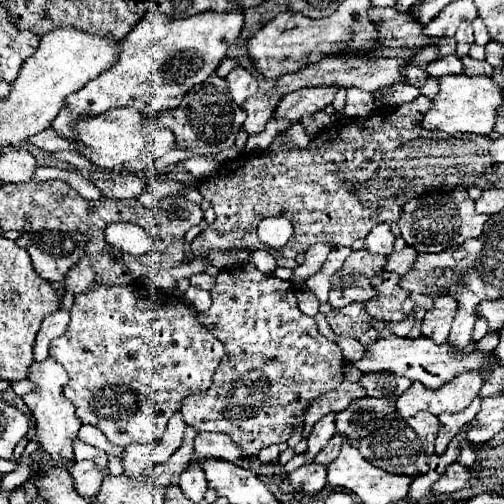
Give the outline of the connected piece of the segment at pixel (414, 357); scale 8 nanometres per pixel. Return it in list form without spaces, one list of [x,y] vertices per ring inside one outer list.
[[[385,329],[383,333],[377,335],[377,339],[365,347],[365,355],[355,361],[353,365],[359,369],[359,371],[391,371],[395,375],[403,375],[411,381],[419,381],[423,383],[425,387],[441,387],[443,383],[451,381],[455,375],[459,375],[463,369],[481,369],[483,365],[489,365],[491,361],[487,359],[489,355],[487,353],[469,353],[469,355],[463,355],[461,351],[455,351],[451,349],[451,345],[437,345],[437,343],[431,343],[431,339],[427,337],[419,337],[419,339],[401,339],[397,337],[395,333],[391,333],[389,329]]]

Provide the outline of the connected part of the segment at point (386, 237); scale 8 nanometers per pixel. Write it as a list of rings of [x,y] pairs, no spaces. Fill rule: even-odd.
[[[379,223],[371,229],[371,233],[367,235],[365,241],[367,241],[367,251],[379,253],[379,255],[389,255],[393,251],[395,235],[391,233],[387,223]]]

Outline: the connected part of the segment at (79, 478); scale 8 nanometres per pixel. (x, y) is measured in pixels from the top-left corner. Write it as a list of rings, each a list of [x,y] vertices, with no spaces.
[[[77,461],[71,467],[71,477],[75,483],[75,491],[83,497],[89,499],[91,495],[95,495],[95,491],[99,491],[101,481],[105,479],[109,471],[99,471],[95,467],[93,461]]]

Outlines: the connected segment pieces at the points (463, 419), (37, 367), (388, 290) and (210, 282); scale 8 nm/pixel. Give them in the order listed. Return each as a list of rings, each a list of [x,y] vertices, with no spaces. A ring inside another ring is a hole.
[[[475,399],[467,409],[459,413],[443,413],[439,415],[439,433],[435,439],[435,455],[443,455],[447,451],[447,445],[451,439],[461,431],[461,427],[475,417],[475,411],[479,411],[479,399]]]
[[[51,357],[43,363],[33,363],[31,371],[29,371],[29,379],[33,383],[37,383],[37,389],[29,395],[25,395],[25,405],[29,407],[33,419],[35,419],[35,437],[37,443],[55,459],[61,463],[69,463],[73,461],[73,441],[77,437],[77,431],[81,427],[81,419],[75,415],[75,405],[69,403],[61,391],[63,385],[67,383],[67,373],[63,371],[63,367],[59,367],[59,363],[55,363]]]
[[[385,271],[371,277],[371,285],[377,289],[377,295],[365,301],[365,311],[375,319],[403,321],[405,315],[401,311],[401,303],[409,297],[409,293],[399,287],[399,275]]]
[[[199,273],[199,275],[191,275],[189,277],[189,281],[191,281],[191,285],[193,287],[199,287],[199,289],[205,289],[205,291],[209,291],[213,285],[215,285],[215,279],[211,277],[211,275],[207,275],[207,273]]]

